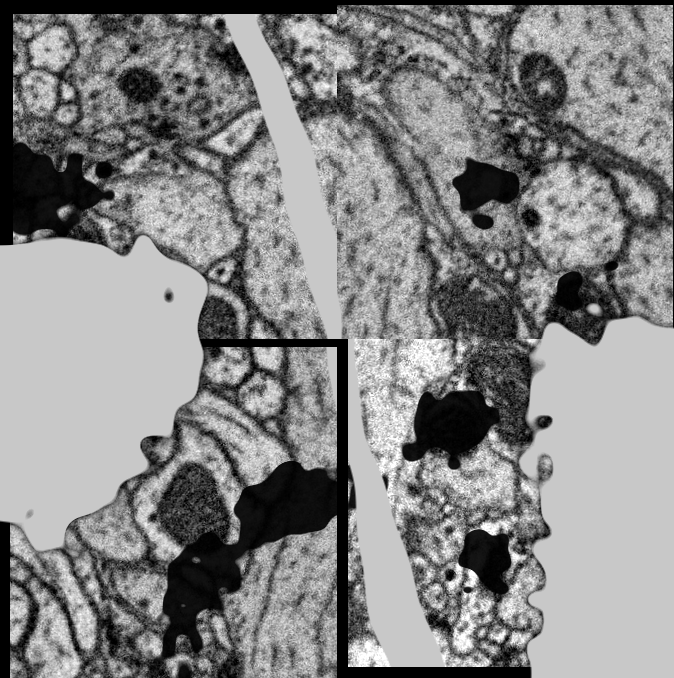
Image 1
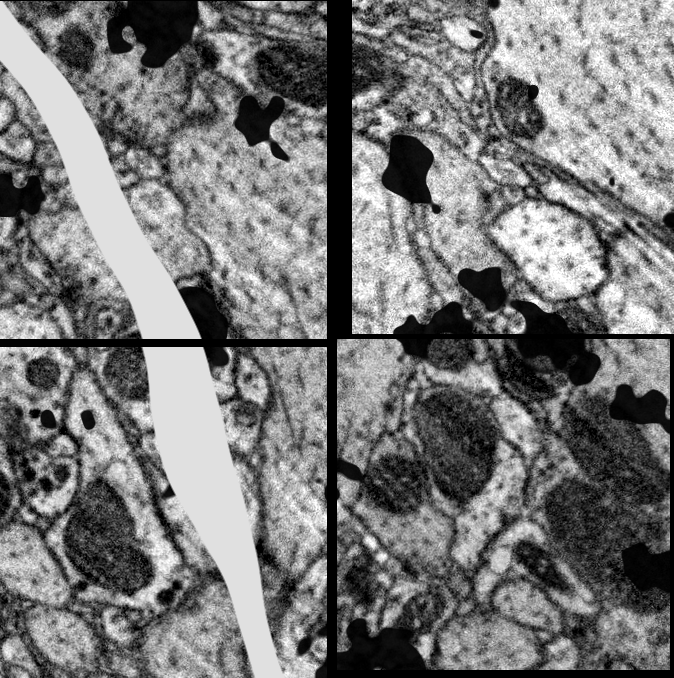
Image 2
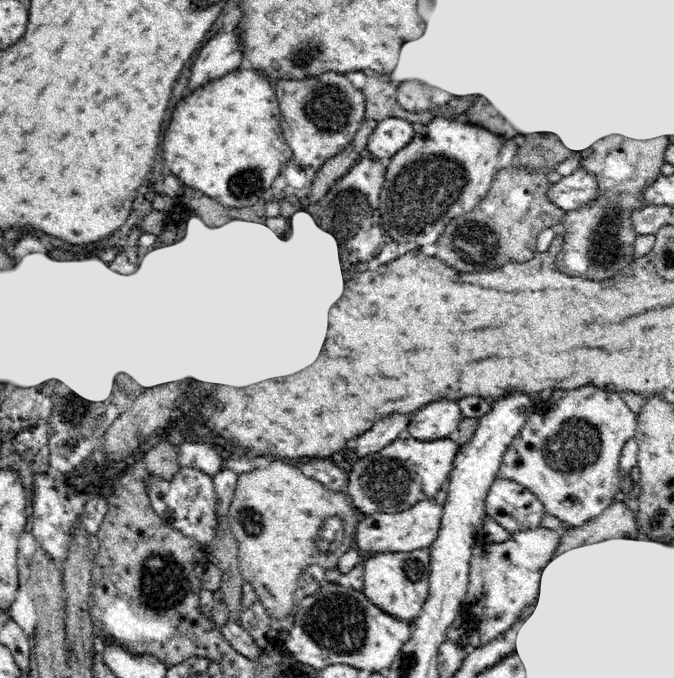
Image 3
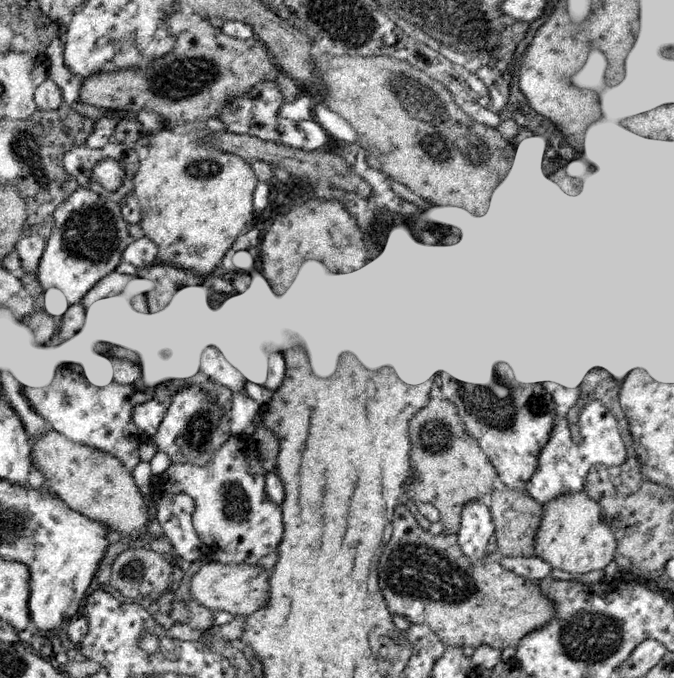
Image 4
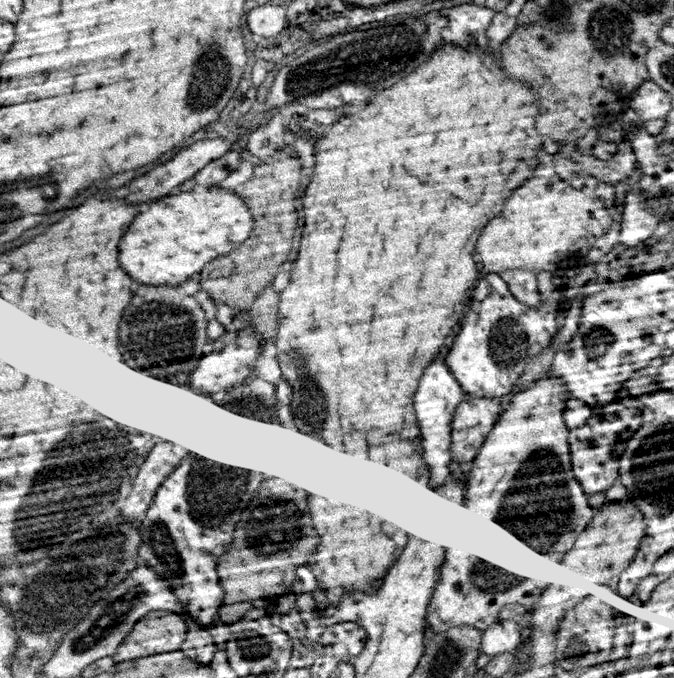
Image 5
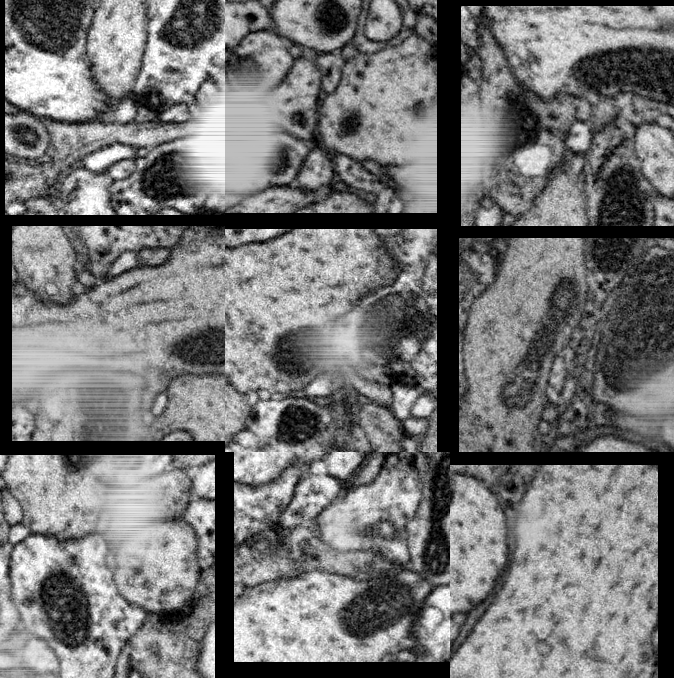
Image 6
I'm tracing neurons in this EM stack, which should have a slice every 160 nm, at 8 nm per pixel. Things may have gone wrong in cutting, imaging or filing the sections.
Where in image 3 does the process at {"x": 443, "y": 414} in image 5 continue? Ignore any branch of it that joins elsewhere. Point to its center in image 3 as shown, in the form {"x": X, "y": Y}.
{"x": 384, "y": 430}

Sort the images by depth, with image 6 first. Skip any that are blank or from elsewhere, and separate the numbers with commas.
6, 4, 3, 1, 2, 5

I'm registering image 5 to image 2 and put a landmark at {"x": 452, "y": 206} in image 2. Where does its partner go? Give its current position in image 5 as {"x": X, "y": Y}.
{"x": 271, "y": 198}

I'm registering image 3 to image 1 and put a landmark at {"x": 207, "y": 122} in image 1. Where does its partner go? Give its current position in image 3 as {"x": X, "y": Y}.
{"x": 188, "y": 519}

